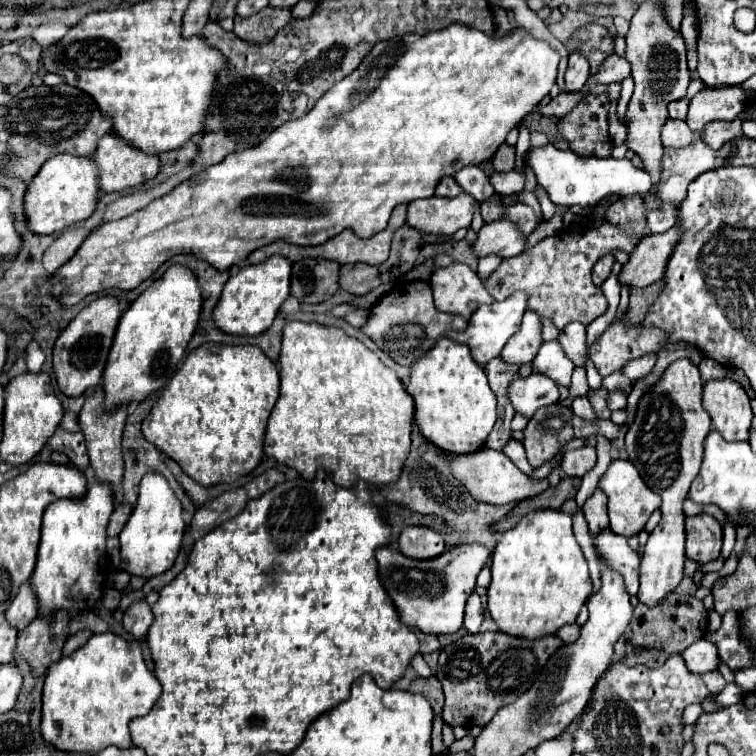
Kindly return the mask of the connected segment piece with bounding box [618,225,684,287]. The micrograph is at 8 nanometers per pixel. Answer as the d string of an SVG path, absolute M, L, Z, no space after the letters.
M676 225L668 229L666 233L660 235L648 235L644 237L634 253L630 255L628 265L622 267L618 279L620 283L626 285L636 285L636 287L648 287L664 277L668 259L672 257L672 251L676 243L680 241L682 227Z

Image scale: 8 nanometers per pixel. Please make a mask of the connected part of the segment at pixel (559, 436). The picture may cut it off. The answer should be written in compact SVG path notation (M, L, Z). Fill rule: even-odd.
M560 401L548 405L548 407L540 407L536 411L536 415L528 421L528 425L524 429L524 449L526 449L528 461L532 467L540 467L544 461L552 459L564 443L574 439L572 417L574 417L572 407L560 407Z

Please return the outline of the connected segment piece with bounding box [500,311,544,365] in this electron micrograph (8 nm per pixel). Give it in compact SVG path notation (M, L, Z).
M526 311L522 319L520 331L504 345L504 351L500 353L504 361L508 363L528 363L536 357L536 351L542 343L542 317L538 311Z

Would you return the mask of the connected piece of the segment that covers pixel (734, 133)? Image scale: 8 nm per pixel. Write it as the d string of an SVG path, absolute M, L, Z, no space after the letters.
M738 115L734 121L730 123L724 123L724 121L714 121L710 125L706 125L704 129L704 137L706 137L706 143L712 147L712 149L720 149L726 141L730 141L732 137L738 137L742 135L742 117Z

